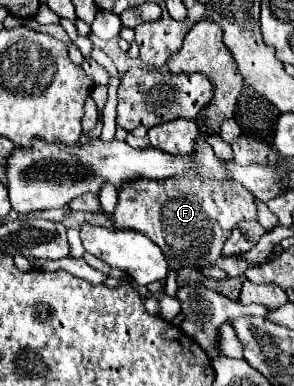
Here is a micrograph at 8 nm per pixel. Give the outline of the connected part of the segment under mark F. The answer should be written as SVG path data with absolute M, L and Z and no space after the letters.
M203 137L195 141L193 155L199 163L197 173L169 177L163 181L139 177L139 181L131 181L131 185L123 185L123 189L119 189L117 207L113 215L107 215L113 229L137 231L151 237L171 263L179 263L171 265L173 269L199 269L213 265L223 255L223 243L231 235L231 229L243 219L257 217L253 193L247 193L243 185L235 185L235 181L227 181L227 177L223 177L221 159Z

